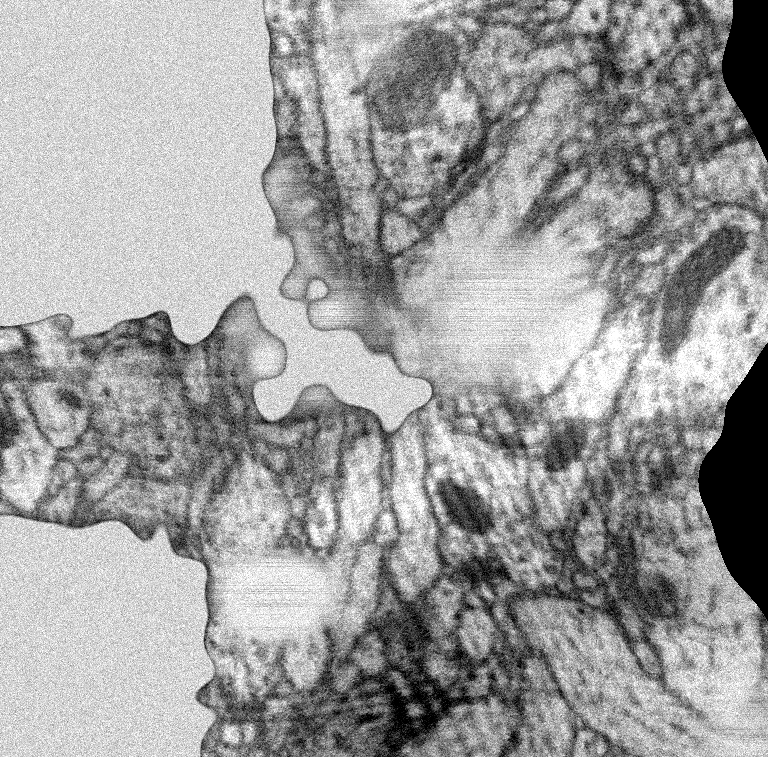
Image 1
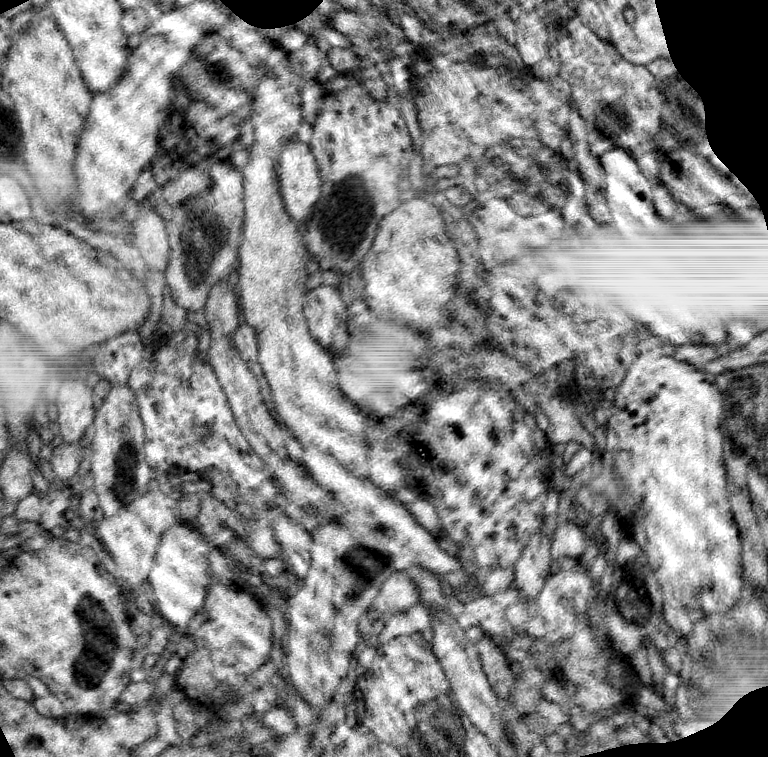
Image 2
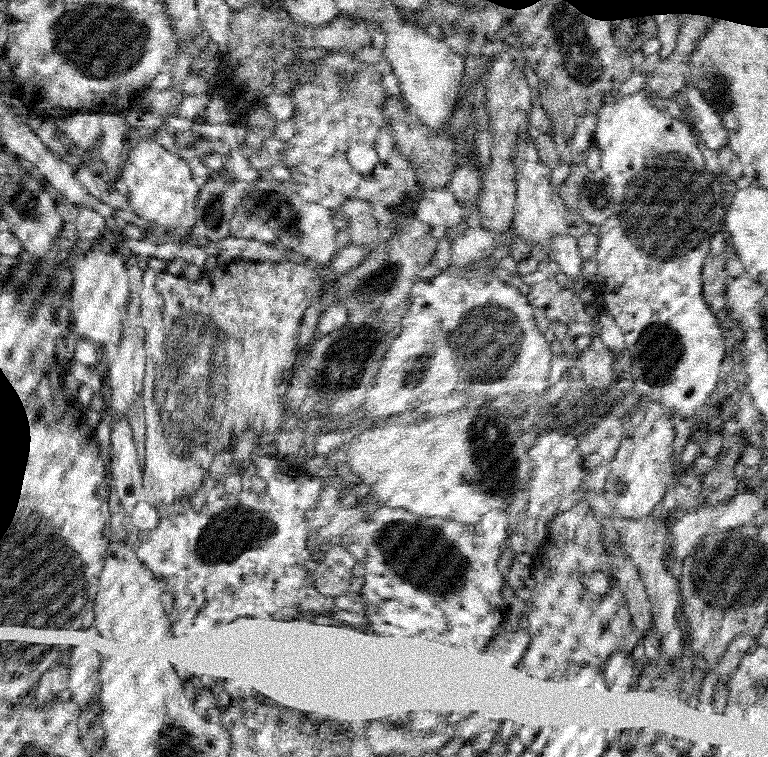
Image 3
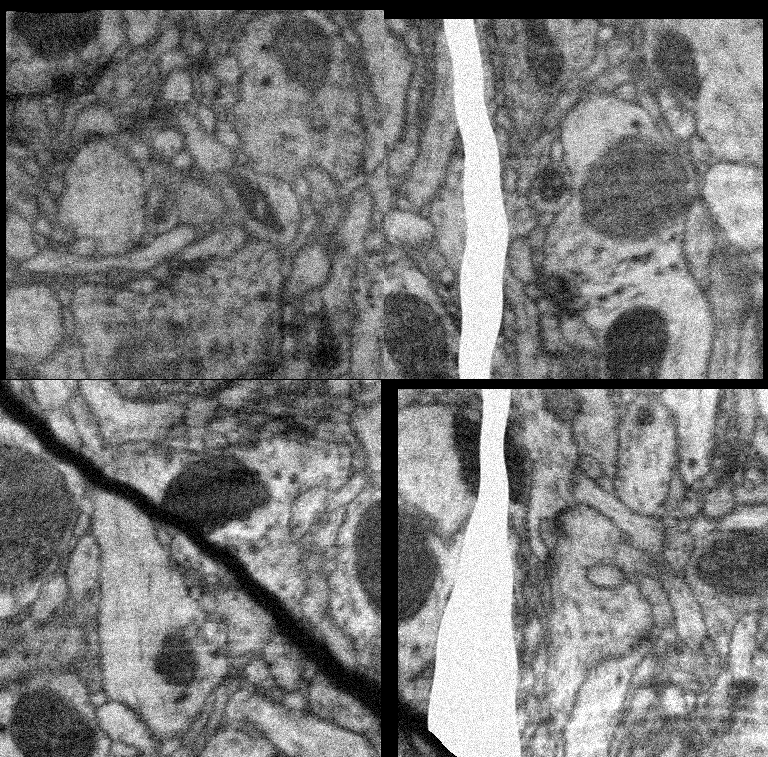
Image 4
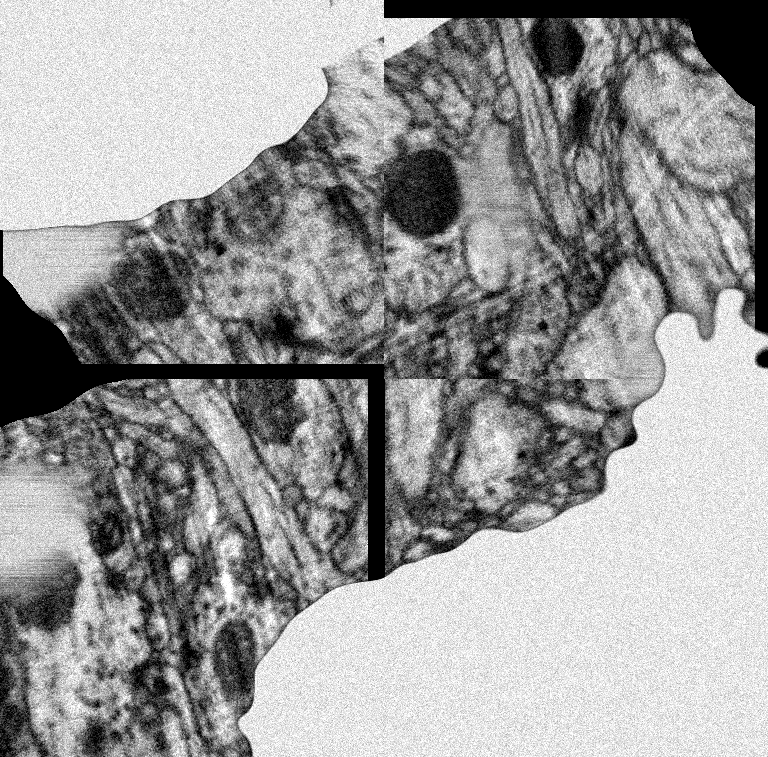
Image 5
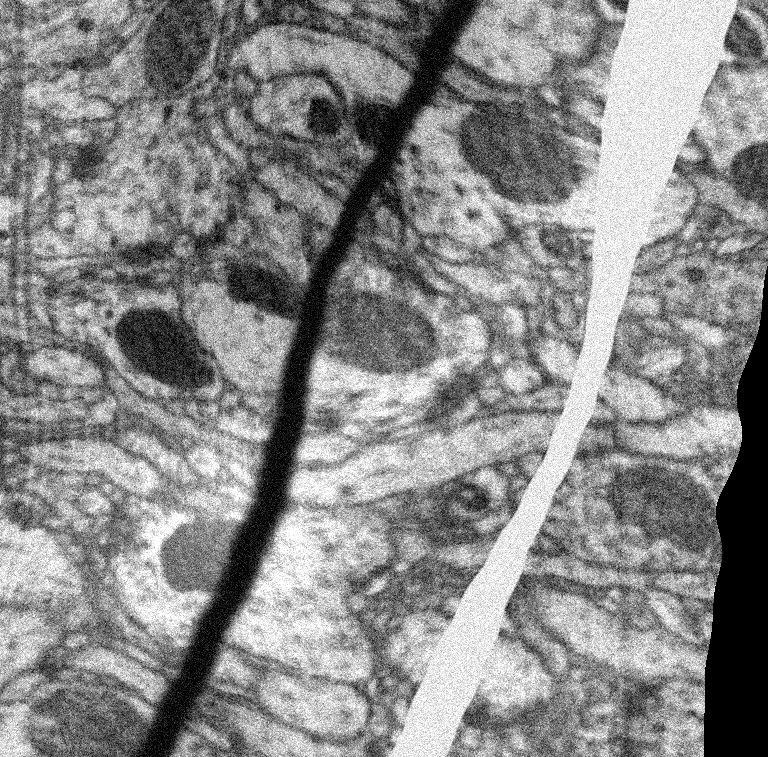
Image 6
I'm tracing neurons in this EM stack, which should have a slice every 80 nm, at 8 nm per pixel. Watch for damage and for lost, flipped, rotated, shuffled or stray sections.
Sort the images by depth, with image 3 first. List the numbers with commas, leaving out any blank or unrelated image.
3, 4, 6, 5, 1, 2

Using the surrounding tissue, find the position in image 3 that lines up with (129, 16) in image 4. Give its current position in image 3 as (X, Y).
(173, 46)

